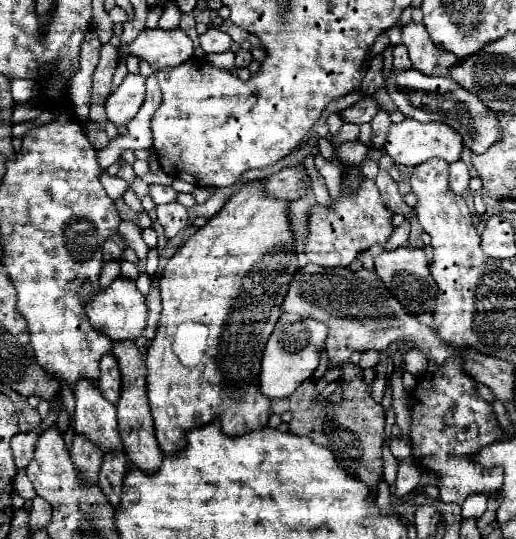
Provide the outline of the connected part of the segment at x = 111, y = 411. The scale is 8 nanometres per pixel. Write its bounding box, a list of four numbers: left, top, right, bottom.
[74,378,122,452]

